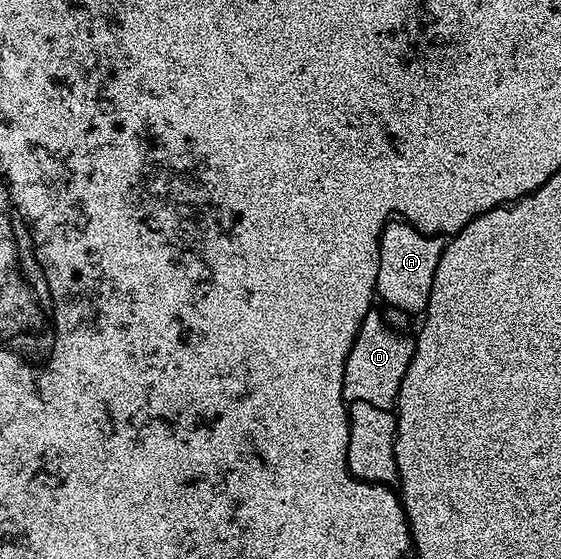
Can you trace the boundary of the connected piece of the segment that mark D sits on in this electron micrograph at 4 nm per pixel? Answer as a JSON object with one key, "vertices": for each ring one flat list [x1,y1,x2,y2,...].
{"vertices":[[376,310,369,311,344,360,342,390,345,401,370,402,370,406,391,409,400,399,402,378,406,378,404,364,410,362,408,356,413,351,414,346,409,337,391,332]]}

